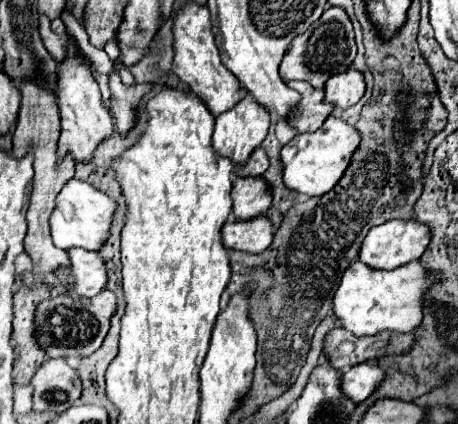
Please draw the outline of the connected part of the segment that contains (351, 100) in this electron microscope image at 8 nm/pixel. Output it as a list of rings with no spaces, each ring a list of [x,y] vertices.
[[[346,70],[342,74],[332,76],[326,82],[326,100],[330,104],[336,104],[338,110],[346,110],[350,106],[354,106],[362,94],[364,94],[364,76],[358,70]]]

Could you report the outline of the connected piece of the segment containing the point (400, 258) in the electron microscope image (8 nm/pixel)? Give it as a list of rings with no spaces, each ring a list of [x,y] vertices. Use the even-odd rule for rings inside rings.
[[[390,220],[390,222],[384,222],[368,232],[368,236],[364,238],[364,244],[360,248],[358,260],[372,268],[392,270],[392,268],[404,266],[412,260],[418,260],[422,256],[422,252],[426,250],[428,242],[430,242],[428,226],[414,222],[414,220]]]

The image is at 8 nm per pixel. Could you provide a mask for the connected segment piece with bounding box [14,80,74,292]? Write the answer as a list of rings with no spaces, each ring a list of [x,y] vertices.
[[[24,80],[20,90],[22,90],[22,102],[20,102],[20,112],[18,112],[18,122],[16,122],[16,128],[14,128],[14,156],[22,158],[28,152],[30,146],[32,146],[32,152],[34,152],[34,190],[32,190],[30,208],[28,208],[28,214],[26,214],[28,234],[24,238],[24,250],[32,258],[34,276],[40,282],[46,282],[50,288],[58,288],[60,292],[66,292],[60,286],[60,282],[52,276],[52,270],[62,266],[62,264],[68,264],[68,254],[54,246],[54,242],[50,238],[48,218],[50,218],[50,212],[54,210],[56,194],[74,176],[74,160],[72,160],[72,156],[64,156],[62,160],[58,160],[60,112],[56,108],[54,92],[48,90],[42,84],[34,82],[34,80]]]

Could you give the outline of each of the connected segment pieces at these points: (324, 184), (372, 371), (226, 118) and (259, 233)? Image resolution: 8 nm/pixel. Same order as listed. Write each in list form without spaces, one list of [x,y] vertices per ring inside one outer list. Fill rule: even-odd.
[[[328,116],[328,120],[324,122],[324,126],[312,134],[300,134],[294,136],[284,148],[284,184],[290,190],[302,192],[306,196],[322,196],[324,192],[330,192],[336,182],[340,180],[340,176],[344,174],[344,170],[350,164],[352,152],[358,148],[360,144],[360,134],[356,132],[356,128],[352,128],[350,124],[346,124],[344,120],[336,118],[336,116]]]
[[[362,362],[344,372],[340,390],[352,402],[362,402],[374,392],[374,388],[382,382],[382,378],[384,378],[384,372],[380,372],[378,366],[368,366]]]
[[[244,90],[244,98],[230,110],[222,112],[220,116],[216,116],[216,128],[212,134],[212,146],[222,154],[228,156],[232,162],[244,164],[250,156],[250,152],[262,144],[262,140],[268,134],[268,126],[270,126],[270,114],[264,112],[264,108],[260,108],[260,104],[256,104],[256,100],[252,100],[252,94],[248,90]]]
[[[256,216],[252,220],[226,222],[220,234],[226,248],[260,254],[272,242],[272,224],[266,216]]]

